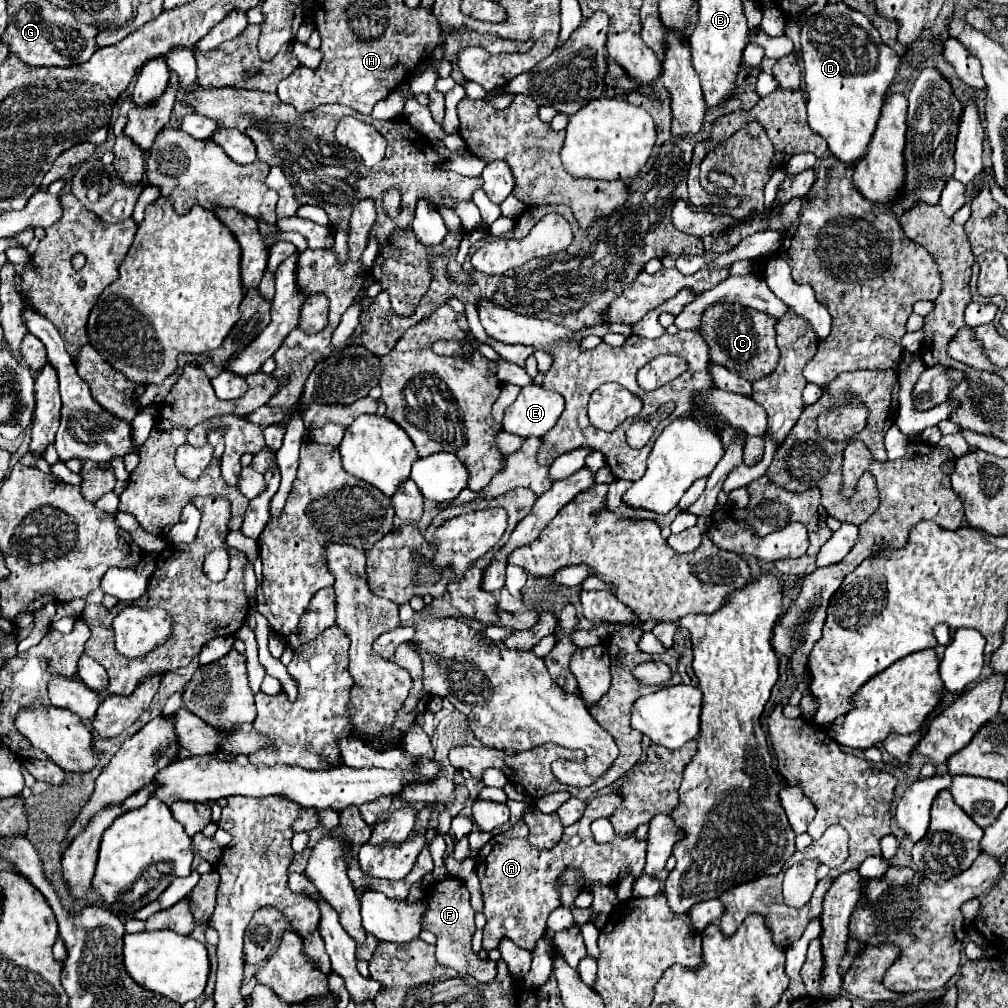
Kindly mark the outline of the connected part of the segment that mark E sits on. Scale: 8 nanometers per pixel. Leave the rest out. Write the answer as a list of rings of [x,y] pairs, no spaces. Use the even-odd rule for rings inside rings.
[[[532,383],[522,387],[516,401],[504,411],[502,429],[524,439],[530,435],[542,437],[556,425],[562,409],[562,395]]]

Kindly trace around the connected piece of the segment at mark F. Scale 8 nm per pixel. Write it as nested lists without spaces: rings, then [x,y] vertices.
[[[446,877],[444,881],[436,881],[426,891],[428,909],[422,917],[422,929],[432,931],[438,939],[438,963],[452,967],[464,975],[472,975],[480,983],[490,983],[496,977],[496,963],[488,959],[480,959],[478,953],[472,951],[472,935],[474,935],[474,909],[468,901],[466,885],[458,877]]]

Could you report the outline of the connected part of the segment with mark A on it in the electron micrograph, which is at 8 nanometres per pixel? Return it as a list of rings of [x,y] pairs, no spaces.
[[[618,793],[598,795],[588,801],[582,819],[564,829],[562,841],[554,849],[536,849],[528,843],[528,827],[520,821],[514,829],[494,835],[476,857],[476,873],[482,887],[484,899],[484,939],[482,947],[486,951],[498,947],[502,937],[512,939],[518,947],[532,951],[540,935],[546,931],[548,913],[560,907],[560,895],[556,891],[556,879],[566,867],[578,867],[584,873],[584,887],[592,881],[600,881],[602,885],[616,885],[624,873],[632,871],[634,877],[640,877],[640,871],[646,863],[646,841],[636,841],[634,835],[622,839],[616,837],[608,845],[598,845],[592,837],[590,823],[598,817],[612,815],[620,805]]]

